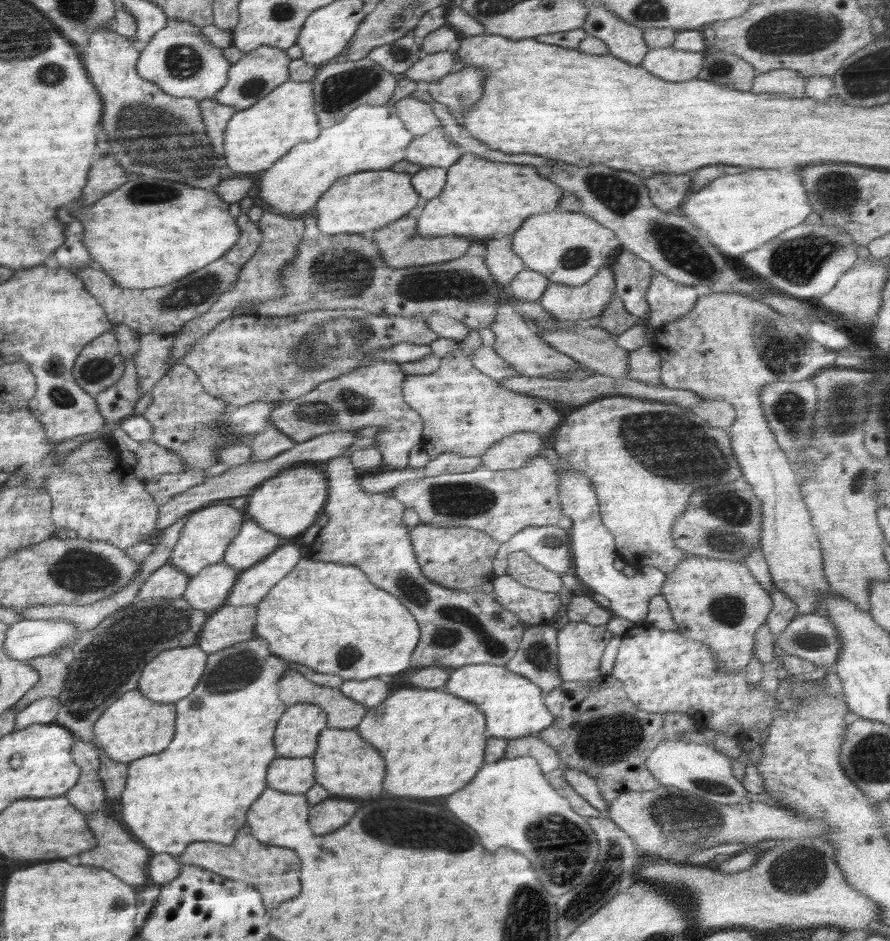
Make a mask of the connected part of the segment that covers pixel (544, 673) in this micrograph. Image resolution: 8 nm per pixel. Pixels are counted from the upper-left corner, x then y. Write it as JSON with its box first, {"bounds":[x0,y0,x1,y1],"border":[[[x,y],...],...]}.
{"bounds":[505,625,563,693],"border":[[[549,625],[526,626],[520,640],[518,650],[512,655],[512,659],[505,666],[510,672],[528,678],[536,684],[544,693],[554,688],[559,688],[563,681],[558,674],[558,653],[557,653],[557,630]]]}

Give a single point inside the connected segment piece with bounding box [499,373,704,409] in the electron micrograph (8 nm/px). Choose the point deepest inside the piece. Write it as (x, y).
(574, 392)

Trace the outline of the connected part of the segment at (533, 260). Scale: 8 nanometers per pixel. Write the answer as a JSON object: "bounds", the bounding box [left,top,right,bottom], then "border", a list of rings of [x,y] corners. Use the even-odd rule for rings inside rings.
{"bounds":[511,212,622,287],"border":[[[548,212],[530,216],[511,236],[512,250],[529,270],[543,275],[550,284],[580,287],[604,267],[612,266],[622,246],[614,231],[582,213]]]}

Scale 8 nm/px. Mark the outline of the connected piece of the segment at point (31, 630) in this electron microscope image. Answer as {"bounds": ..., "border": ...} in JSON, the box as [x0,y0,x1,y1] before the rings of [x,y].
{"bounds":[3,620,75,661],"border":[[[21,620],[7,629],[3,652],[14,660],[25,661],[53,655],[70,639],[74,639],[75,627],[64,620]]]}

